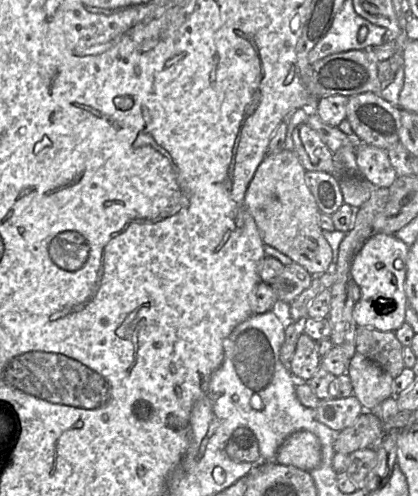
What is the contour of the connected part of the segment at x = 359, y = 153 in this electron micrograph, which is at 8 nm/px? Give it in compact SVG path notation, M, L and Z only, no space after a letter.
M365 143L355 149L359 174L374 188L389 188L397 177L386 150Z

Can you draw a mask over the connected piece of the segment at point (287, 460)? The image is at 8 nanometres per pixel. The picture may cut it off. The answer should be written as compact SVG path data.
M298 431L284 440L274 460L309 472L320 465L321 458L322 447L318 437L309 431Z

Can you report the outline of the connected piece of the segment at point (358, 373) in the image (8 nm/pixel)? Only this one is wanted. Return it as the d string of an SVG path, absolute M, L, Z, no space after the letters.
M356 352L350 359L347 374L353 386L353 395L359 400L366 411L376 408L382 401L393 396L392 384L394 378L377 363Z

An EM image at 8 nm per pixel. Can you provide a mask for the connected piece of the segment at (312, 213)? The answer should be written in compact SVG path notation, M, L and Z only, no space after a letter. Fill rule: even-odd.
M292 150L266 154L249 183L244 204L254 218L264 244L288 256L312 276L320 276L327 272L333 254L320 227L321 212L306 184L305 172Z

